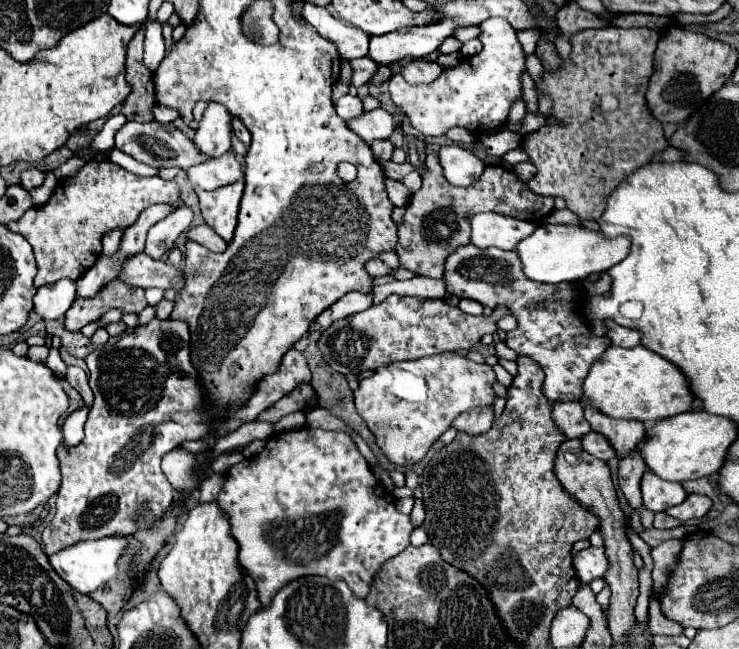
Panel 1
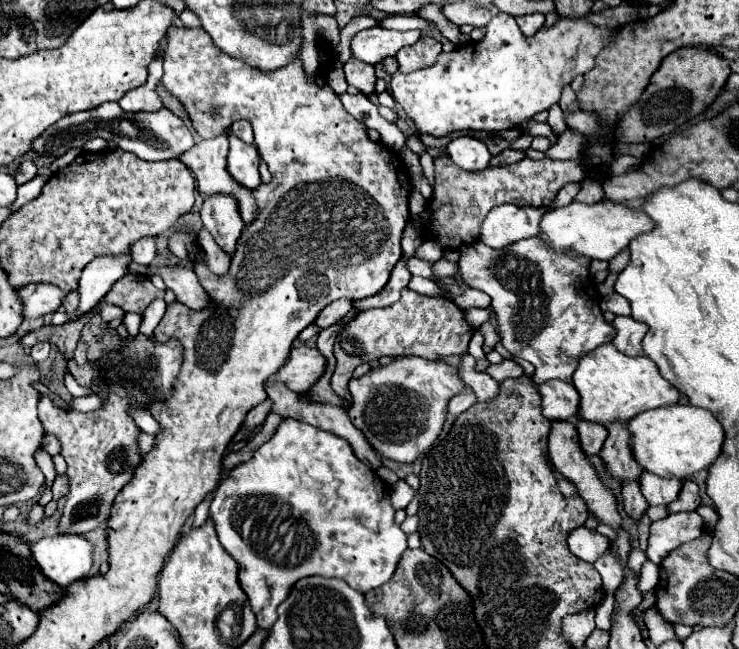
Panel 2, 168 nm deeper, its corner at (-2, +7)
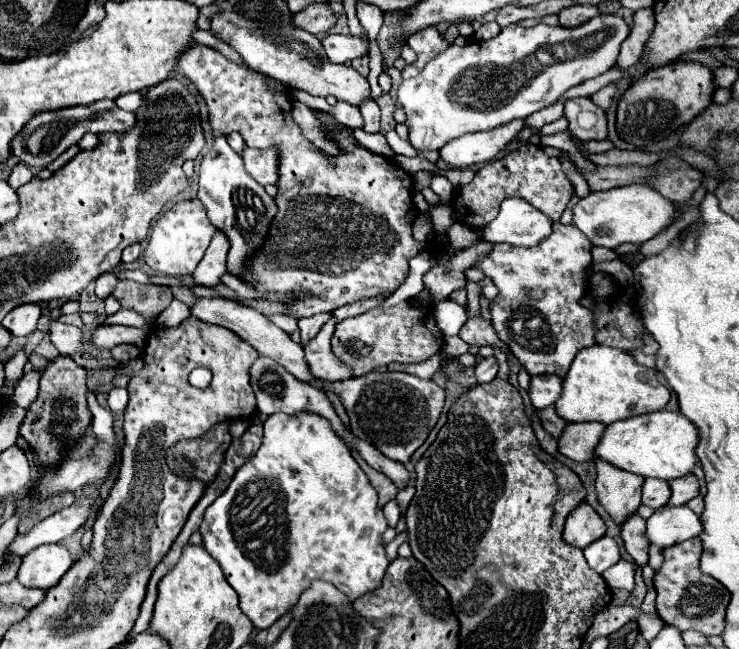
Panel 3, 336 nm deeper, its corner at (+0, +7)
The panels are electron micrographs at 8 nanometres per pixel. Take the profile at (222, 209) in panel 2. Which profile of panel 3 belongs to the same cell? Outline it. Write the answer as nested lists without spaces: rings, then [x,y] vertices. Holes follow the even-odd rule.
[[[215,230],[213,240],[199,262],[199,268],[193,272],[193,280],[203,286],[219,284],[221,276],[227,272],[227,252],[229,252],[229,238],[221,230]]]

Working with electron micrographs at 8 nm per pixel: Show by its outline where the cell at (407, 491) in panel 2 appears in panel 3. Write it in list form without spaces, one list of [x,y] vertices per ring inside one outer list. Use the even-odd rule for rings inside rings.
[[[389,500],[389,502],[385,504],[383,512],[385,512],[385,518],[387,518],[389,526],[395,526],[395,524],[399,522],[399,516],[401,516],[401,506],[397,504],[397,500]]]

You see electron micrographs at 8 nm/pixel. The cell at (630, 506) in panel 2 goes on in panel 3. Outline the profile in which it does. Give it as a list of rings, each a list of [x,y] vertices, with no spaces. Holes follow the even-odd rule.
[[[637,512],[623,520],[621,538],[623,538],[623,544],[625,544],[627,552],[631,554],[631,558],[639,566],[645,566],[647,564],[647,556],[649,556],[647,554],[649,552],[649,540],[645,536],[645,520]]]

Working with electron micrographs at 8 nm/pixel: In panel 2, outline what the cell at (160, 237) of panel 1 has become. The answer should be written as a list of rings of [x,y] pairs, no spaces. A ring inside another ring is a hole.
[[[143,238],[135,242],[131,248],[131,256],[133,256],[133,262],[149,266],[155,258],[155,238]]]

